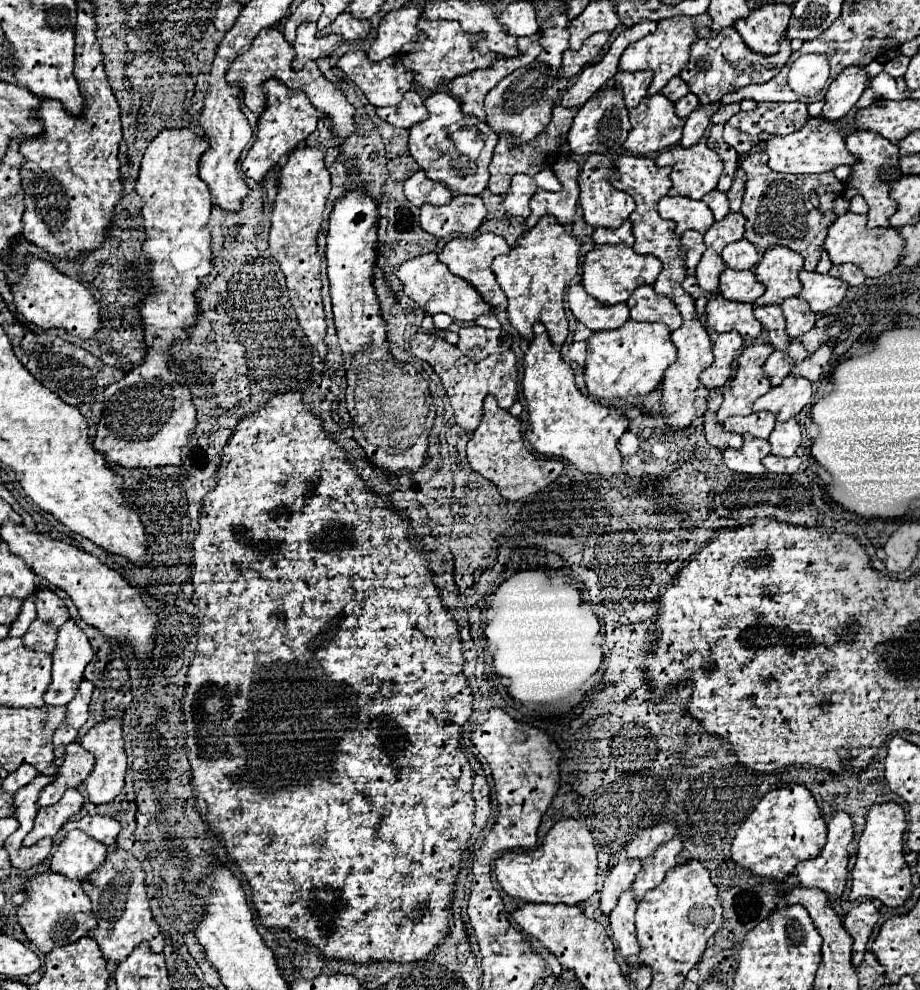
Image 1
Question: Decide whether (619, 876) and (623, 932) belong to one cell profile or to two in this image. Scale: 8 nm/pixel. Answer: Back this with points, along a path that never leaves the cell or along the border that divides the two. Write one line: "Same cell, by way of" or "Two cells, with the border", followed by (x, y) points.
Two cells, with the border (608, 919), (610, 912), (618, 903), (620, 894), (633, 885)

